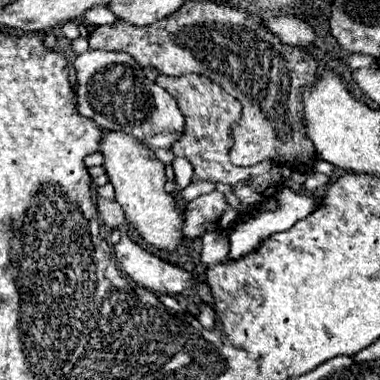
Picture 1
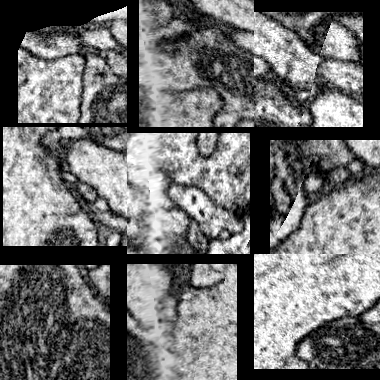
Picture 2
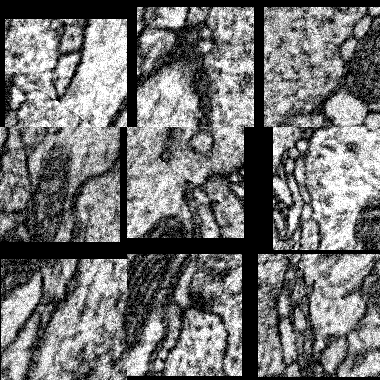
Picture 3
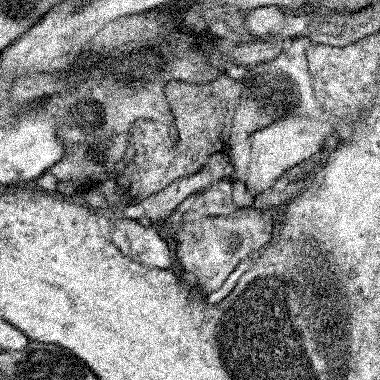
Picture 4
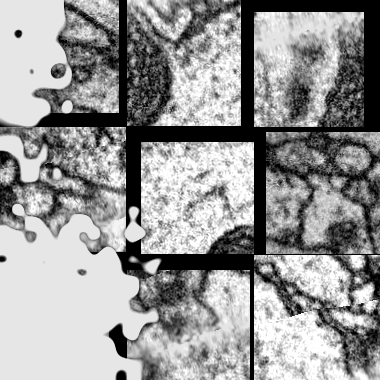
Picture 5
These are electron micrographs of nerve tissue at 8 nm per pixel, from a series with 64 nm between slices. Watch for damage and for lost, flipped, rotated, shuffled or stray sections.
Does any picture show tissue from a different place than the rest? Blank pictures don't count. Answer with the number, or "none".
3

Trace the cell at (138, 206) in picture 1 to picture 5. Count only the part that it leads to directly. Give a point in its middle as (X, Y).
(315, 273)

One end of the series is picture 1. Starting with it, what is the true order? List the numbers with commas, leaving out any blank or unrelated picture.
1, 2, 4, 5

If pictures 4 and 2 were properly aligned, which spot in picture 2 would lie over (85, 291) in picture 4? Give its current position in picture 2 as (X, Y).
(299, 262)

